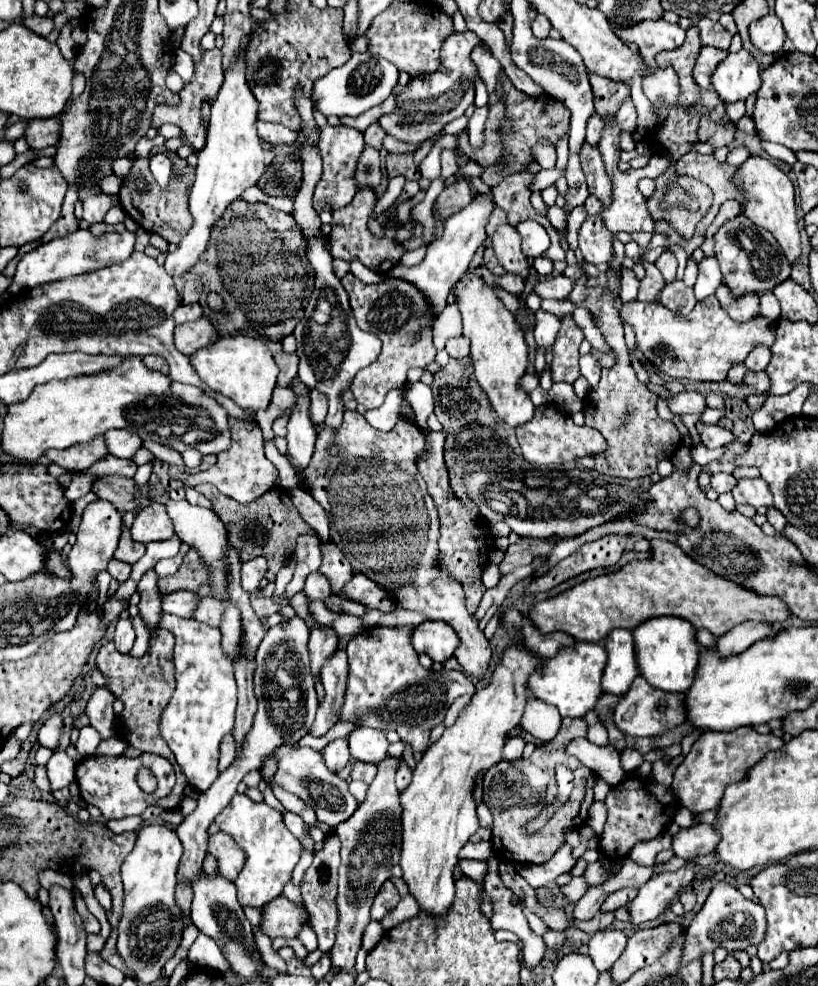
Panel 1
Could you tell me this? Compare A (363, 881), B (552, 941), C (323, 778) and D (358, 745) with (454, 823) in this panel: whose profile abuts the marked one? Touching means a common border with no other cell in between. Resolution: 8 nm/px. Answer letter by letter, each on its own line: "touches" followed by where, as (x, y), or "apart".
A: touches (400, 827)
B: apart
C: apart
D: apart

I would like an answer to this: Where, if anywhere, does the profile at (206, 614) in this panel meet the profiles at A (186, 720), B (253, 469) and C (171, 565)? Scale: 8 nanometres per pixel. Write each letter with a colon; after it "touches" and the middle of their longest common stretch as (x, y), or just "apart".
A: touches (205, 623)
B: apart
C: apart

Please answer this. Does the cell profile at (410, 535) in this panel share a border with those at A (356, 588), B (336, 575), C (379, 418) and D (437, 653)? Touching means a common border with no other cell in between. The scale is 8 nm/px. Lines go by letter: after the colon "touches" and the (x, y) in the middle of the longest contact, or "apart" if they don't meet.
A: touches (379, 587)
B: touches (343, 554)
C: touches (378, 428)
D: touches (453, 630)

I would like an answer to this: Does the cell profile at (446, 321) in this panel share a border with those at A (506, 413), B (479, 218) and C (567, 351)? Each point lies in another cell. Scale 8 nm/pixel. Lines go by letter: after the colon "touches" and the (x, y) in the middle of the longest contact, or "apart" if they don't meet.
A: touches (460, 316)
B: touches (441, 312)
C: apart

